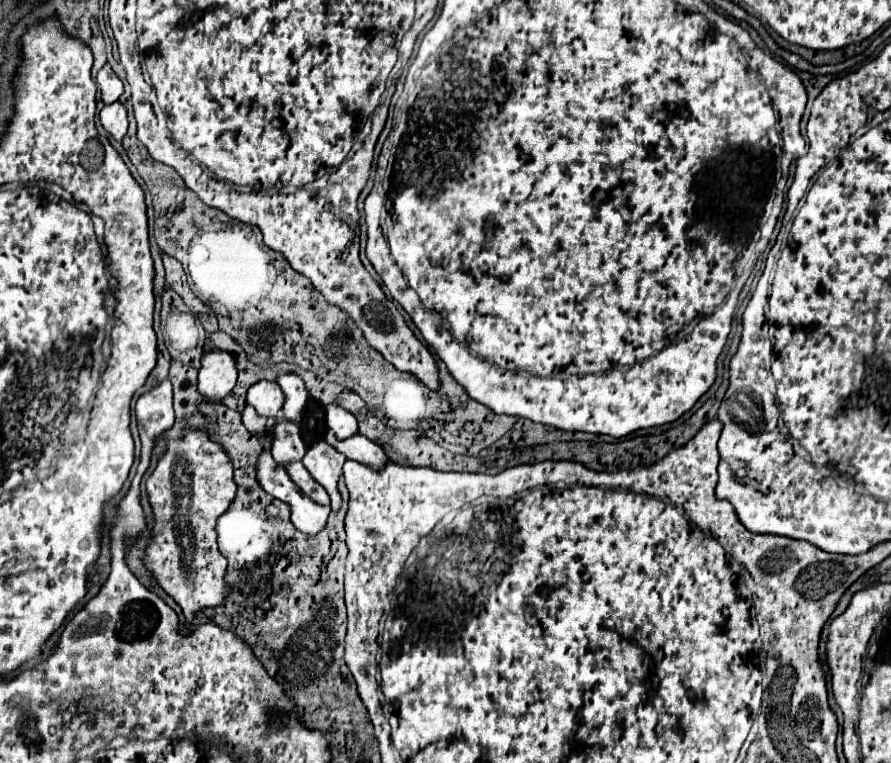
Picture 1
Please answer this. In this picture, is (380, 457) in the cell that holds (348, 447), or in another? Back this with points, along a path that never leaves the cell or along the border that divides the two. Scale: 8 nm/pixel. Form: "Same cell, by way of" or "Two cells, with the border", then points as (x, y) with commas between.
Same cell, by way of (370, 455)

